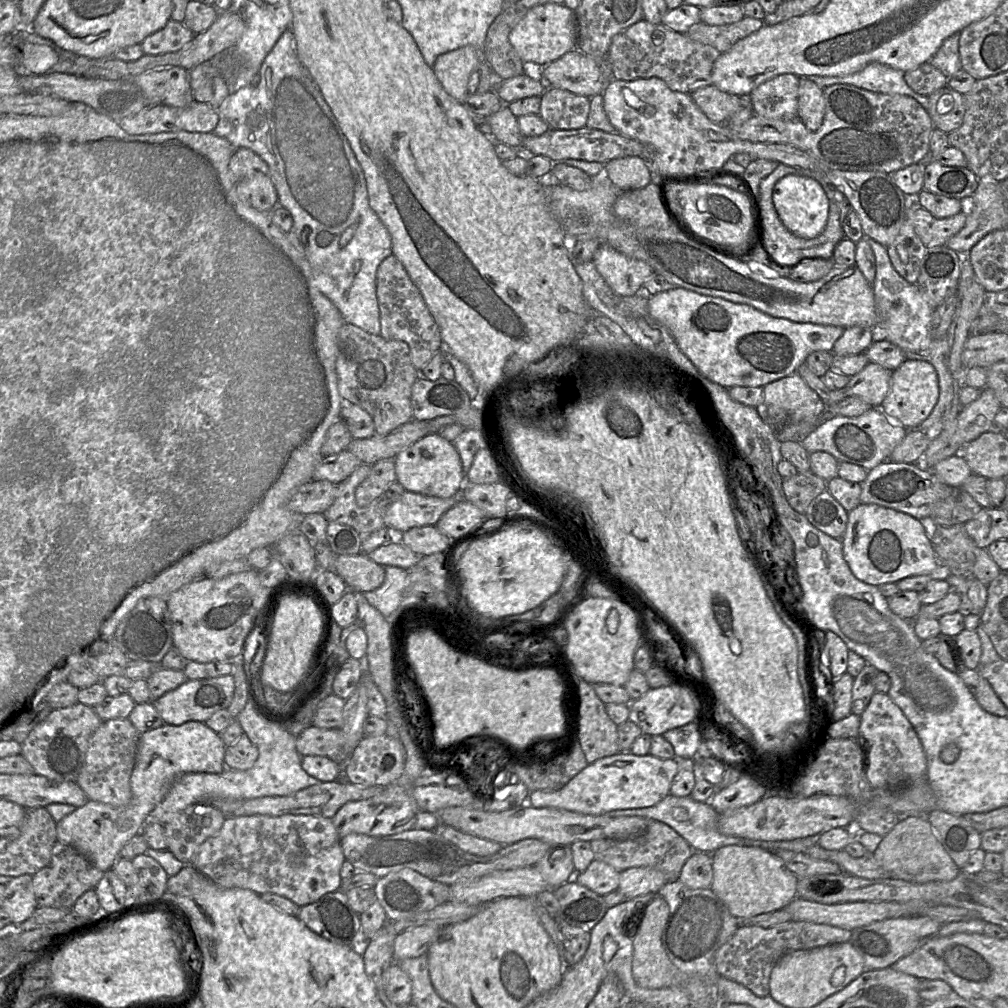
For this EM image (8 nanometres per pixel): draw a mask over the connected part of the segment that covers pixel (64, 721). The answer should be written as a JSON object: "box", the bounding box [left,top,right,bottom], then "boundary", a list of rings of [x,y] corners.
{"box":[21,701,101,782],"boundary":[[[79,701],[72,706],[55,709],[21,743],[21,755],[38,775],[55,782],[76,781],[84,764],[89,740],[101,723],[93,708]]]}

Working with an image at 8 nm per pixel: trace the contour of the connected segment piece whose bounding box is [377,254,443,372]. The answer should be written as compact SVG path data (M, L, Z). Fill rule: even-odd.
M391 254L377 270L377 298L380 308L381 334L386 340L408 344L413 366L421 372L432 357L443 349L440 328L429 311L423 296L400 260Z

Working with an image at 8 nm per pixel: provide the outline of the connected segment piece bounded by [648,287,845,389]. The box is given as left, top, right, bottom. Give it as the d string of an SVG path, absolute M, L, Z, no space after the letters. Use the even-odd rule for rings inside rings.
M678 287L650 296L648 312L656 322L670 332L680 350L705 378L727 389L735 386L765 387L776 380L790 376L806 362L812 352L831 352L845 330L838 326L795 323L775 318L748 305L732 303L722 298L705 296Z

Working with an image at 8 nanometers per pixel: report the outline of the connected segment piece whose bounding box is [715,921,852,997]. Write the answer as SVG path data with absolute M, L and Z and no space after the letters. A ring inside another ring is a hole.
M788 921L770 927L740 925L734 935L715 953L715 966L720 976L734 980L754 994L770 994L770 976L777 961L785 953L849 942L852 930L807 921Z

